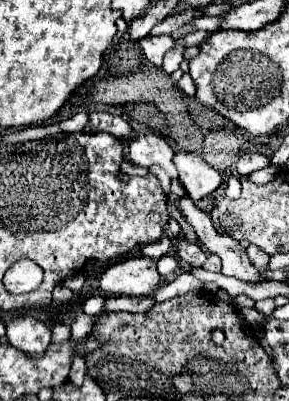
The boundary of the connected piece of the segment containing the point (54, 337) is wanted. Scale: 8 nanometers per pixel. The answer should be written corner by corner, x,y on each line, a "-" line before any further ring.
63,323
53,325
53,329
51,329
51,343
63,343
69,337
71,337
71,331
69,331
67,325
63,325

